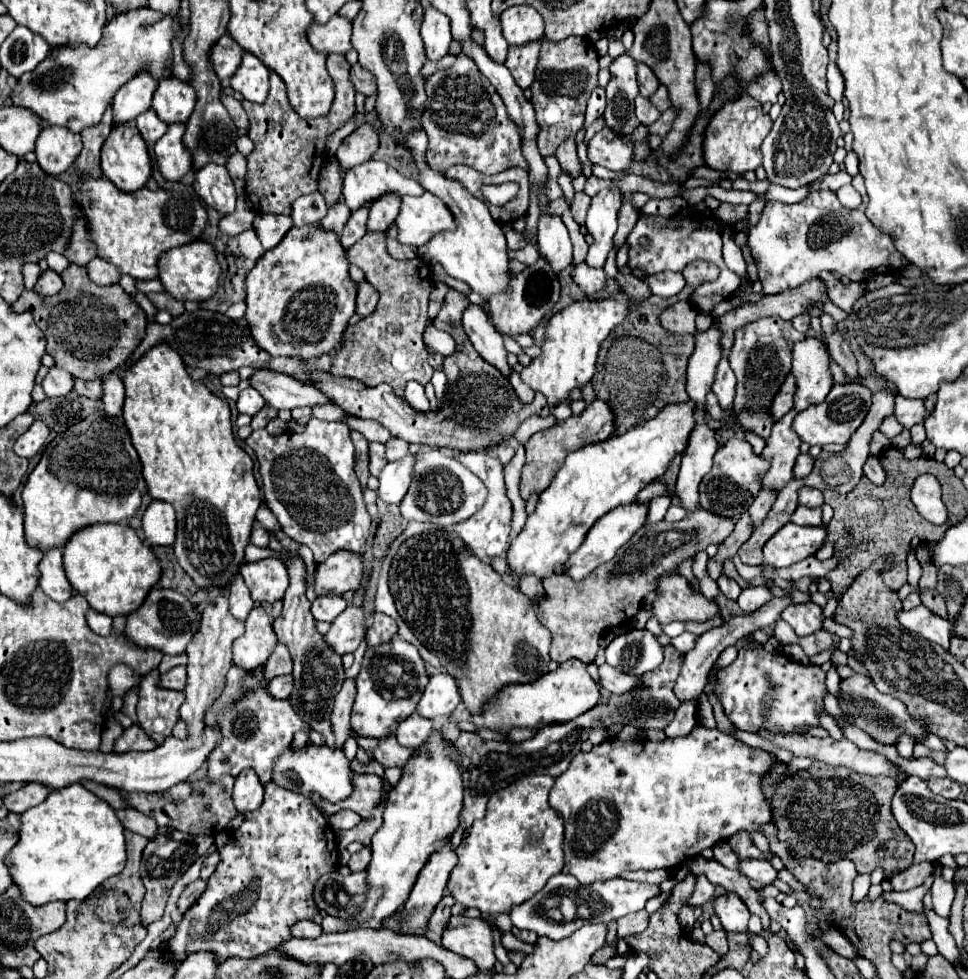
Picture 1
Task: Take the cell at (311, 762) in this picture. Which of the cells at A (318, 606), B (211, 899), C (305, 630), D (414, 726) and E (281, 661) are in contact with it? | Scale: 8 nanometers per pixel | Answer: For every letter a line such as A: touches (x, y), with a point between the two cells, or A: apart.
A: apart
B: touches (289, 789)
C: touches (327, 745)
D: apart
E: apart

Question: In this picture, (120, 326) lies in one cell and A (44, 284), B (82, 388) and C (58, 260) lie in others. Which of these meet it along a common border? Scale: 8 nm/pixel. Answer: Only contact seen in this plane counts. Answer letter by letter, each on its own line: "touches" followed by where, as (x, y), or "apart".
A: touches (50, 295)
B: touches (88, 379)
C: touches (65, 268)

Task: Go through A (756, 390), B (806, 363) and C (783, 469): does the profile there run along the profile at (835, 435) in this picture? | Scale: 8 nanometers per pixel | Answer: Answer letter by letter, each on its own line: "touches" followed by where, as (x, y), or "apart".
A: apart
B: touches (817, 403)
C: touches (795, 431)

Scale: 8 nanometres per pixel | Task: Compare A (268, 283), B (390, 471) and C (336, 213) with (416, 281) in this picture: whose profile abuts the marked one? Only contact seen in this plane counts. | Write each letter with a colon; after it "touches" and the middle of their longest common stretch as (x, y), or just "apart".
A: touches (341, 340)
B: apart
C: apart

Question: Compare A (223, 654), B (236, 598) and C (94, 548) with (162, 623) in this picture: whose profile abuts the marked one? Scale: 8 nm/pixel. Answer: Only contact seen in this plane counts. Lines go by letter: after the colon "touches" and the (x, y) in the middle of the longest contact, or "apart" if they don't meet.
A: touches (194, 631)
B: apart
C: touches (141, 602)

